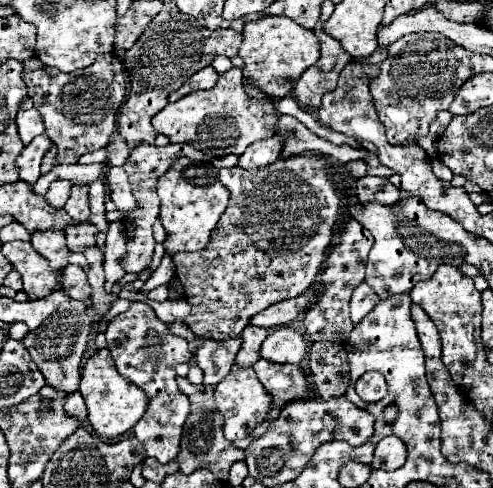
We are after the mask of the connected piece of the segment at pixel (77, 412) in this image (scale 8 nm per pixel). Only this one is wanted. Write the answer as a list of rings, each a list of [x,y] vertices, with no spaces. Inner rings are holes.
[[[75,392],[73,396],[67,398],[67,402],[65,402],[65,414],[67,414],[67,416],[73,416],[79,424],[85,422],[85,418],[87,418],[87,408],[85,408],[83,396],[81,396],[79,392]]]

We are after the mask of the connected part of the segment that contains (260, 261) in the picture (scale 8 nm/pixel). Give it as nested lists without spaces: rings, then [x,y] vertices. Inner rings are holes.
[[[293,156],[287,160],[277,160],[261,170],[241,170],[241,168],[221,168],[219,172],[221,176],[221,184],[229,190],[229,204],[227,210],[223,212],[221,220],[217,222],[217,228],[213,230],[213,236],[209,240],[209,244],[201,250],[201,252],[181,252],[177,256],[173,256],[175,262],[175,274],[177,280],[181,282],[183,290],[185,290],[185,300],[191,304],[191,314],[185,318],[185,324],[193,330],[193,334],[201,336],[201,338],[211,338],[211,340],[227,340],[233,336],[239,336],[243,332],[243,328],[249,324],[249,318],[261,310],[265,310],[271,304],[277,304],[281,300],[287,298],[297,298],[299,294],[303,294],[317,278],[319,268],[323,264],[325,258],[325,250],[331,244],[331,230],[339,218],[339,192],[335,190],[335,170],[329,166],[327,158],[323,156]]]

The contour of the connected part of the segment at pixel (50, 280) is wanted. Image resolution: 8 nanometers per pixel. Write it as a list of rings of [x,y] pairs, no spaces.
[[[7,242],[3,244],[1,254],[21,274],[23,292],[31,300],[45,298],[47,294],[61,288],[61,268],[51,268],[49,262],[37,250],[33,250],[31,242]]]

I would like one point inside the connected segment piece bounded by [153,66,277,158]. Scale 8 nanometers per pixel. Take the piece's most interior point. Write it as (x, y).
(223, 120)

